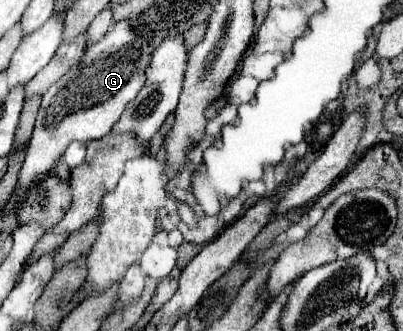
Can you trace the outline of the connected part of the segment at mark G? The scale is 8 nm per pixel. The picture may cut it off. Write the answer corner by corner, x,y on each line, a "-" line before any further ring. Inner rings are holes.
128,20
114,22
102,40
90,44
82,54
82,60
78,60
74,68
70,68
56,84
48,88
42,98
24,166
18,174
20,192
16,200
20,200
36,180
44,178
54,168
56,160
74,140
98,140
114,128
126,110
126,104
142,90
152,52
152,44
144,36
136,34

